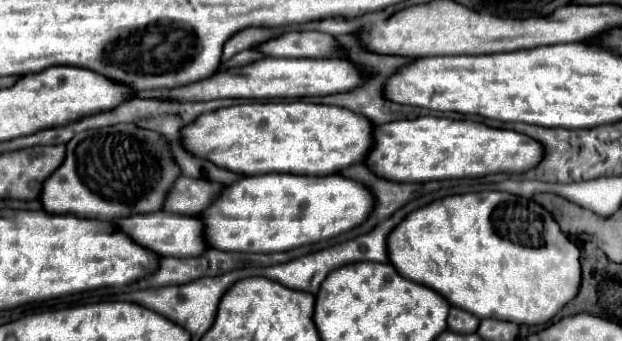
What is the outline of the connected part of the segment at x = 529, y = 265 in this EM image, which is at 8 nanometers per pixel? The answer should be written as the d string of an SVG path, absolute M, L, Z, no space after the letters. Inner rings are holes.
M501 191L453 195L453 197L445 197L445 199L433 201L431 205L427 205L423 209L417 209L409 217L405 217L403 225L397 225L397 229L393 229L393 233L389 235L389 261L395 265L395 269L399 269L399 273L403 277L409 277L411 281L429 285L431 289L435 289L437 293L447 297L453 307L465 309L465 311L477 315L479 319L497 317L501 321L527 323L527 325L539 325L539 323L549 321L557 311L561 311L577 295L577 291L581 287L581 261L579 259L581 259L579 247L569 241L569 237L561 231L561 227L555 221L555 217L545 207L541 207L533 199L525 199L525 197L517 197L517 195L501 193Z

